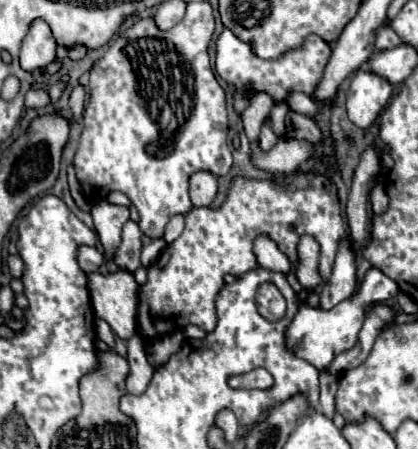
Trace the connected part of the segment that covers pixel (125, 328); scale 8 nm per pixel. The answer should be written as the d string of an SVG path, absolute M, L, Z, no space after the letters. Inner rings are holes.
M125 269L111 275L89 275L89 295L95 315L107 321L121 339L131 339L131 335L137 331L137 293L139 285Z

